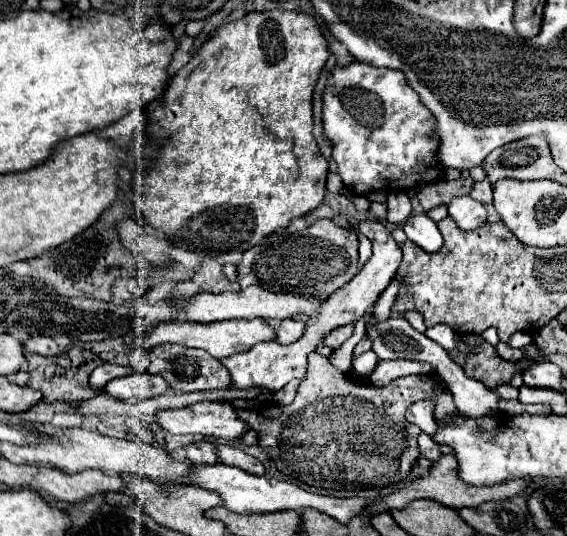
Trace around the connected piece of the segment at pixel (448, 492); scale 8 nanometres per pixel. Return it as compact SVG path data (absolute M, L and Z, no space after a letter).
M442 455L438 461L434 461L432 469L430 469L430 475L420 477L420 479L412 481L410 485L406 485L404 489L396 491L396 493L392 493L392 495L386 495L386 497L382 497L382 499L378 499L376 503L372 503L372 511L382 513L382 511L392 511L392 509L406 509L408 503L412 503L412 501L416 501L416 499L434 499L434 501L438 501L438 503L442 503L442 505L446 505L446 507L452 507L452 509L478 507L480 503L516 497L516 495L520 495L522 491L526 491L526 489L530 489L530 487L532 487L532 481L526 481L526 479L514 479L514 481L508 481L508 483L488 485L488 487L468 485L468 483L464 483L464 481L458 477L456 457L454 457L454 455Z

